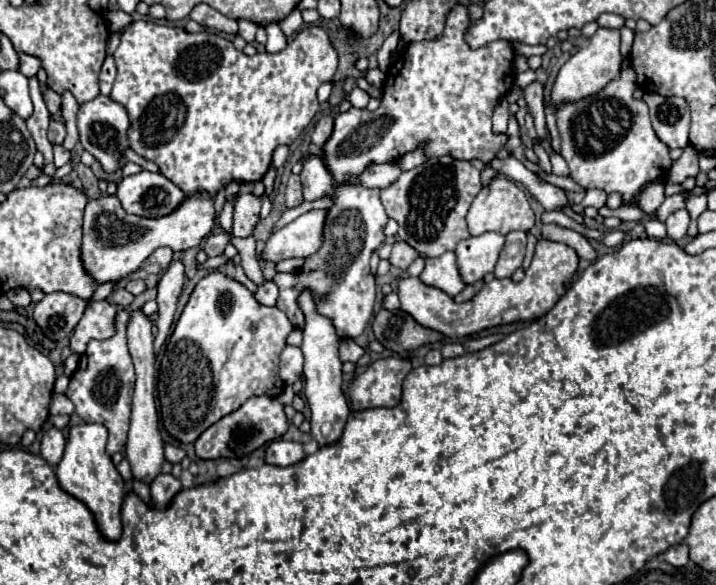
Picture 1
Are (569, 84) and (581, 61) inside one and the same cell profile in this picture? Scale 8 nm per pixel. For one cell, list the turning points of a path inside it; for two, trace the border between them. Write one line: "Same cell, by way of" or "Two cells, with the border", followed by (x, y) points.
Same cell, by way of (570, 71)

